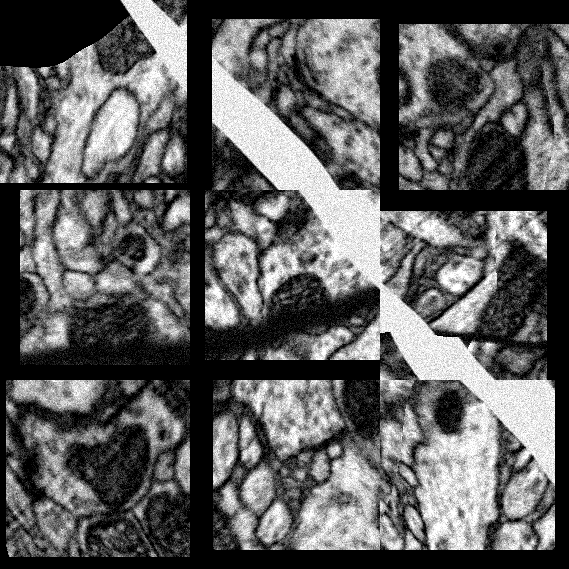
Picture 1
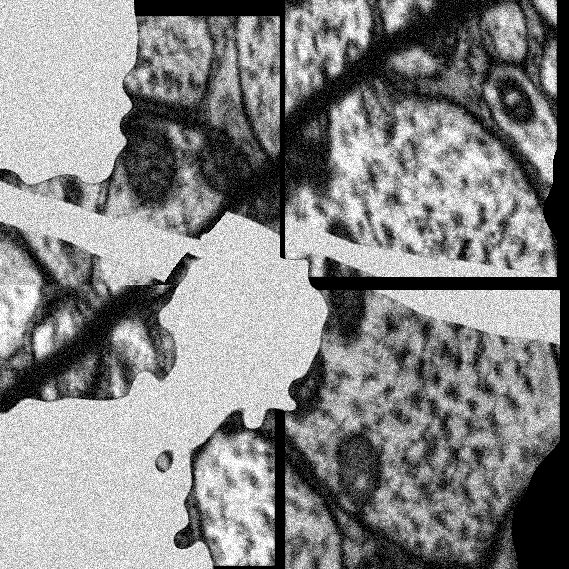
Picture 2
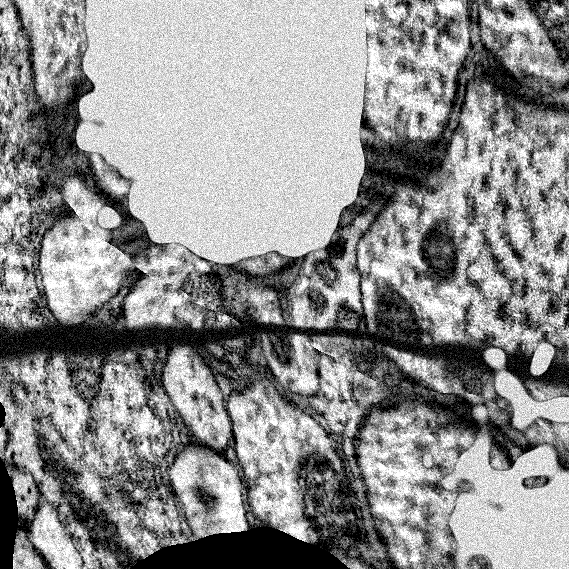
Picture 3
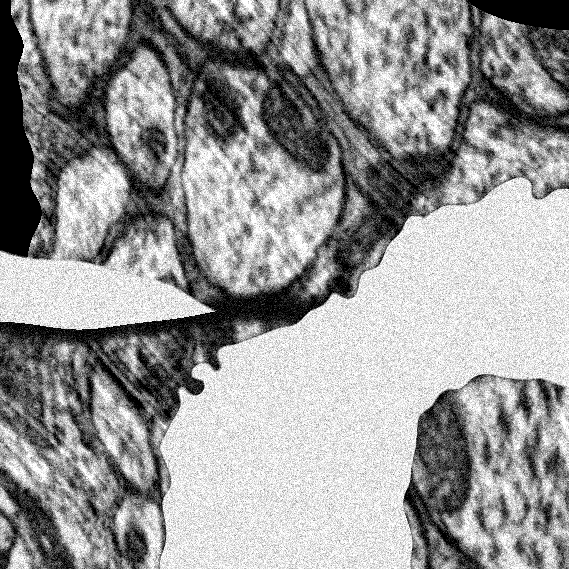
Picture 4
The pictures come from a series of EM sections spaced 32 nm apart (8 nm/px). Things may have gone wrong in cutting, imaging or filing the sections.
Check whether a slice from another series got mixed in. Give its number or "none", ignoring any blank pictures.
1

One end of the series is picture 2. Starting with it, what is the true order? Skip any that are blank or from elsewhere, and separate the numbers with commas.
2, 3, 4

